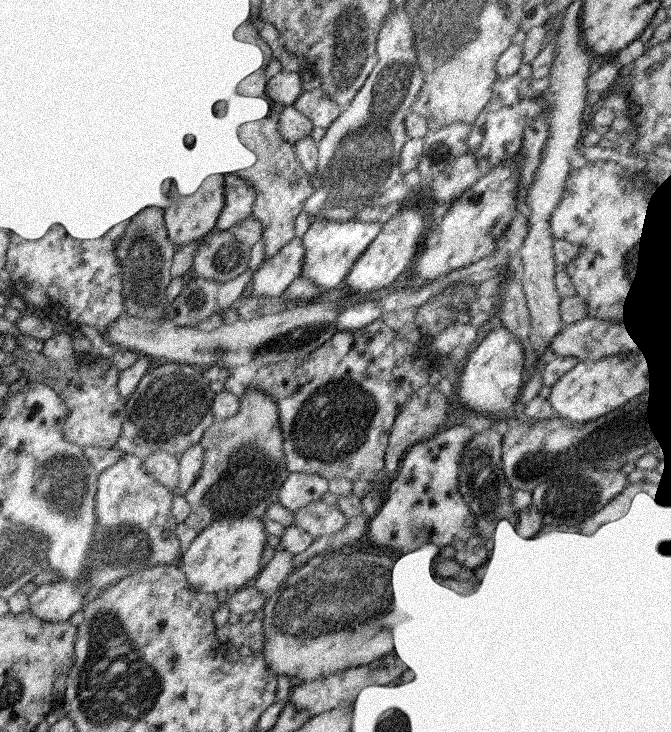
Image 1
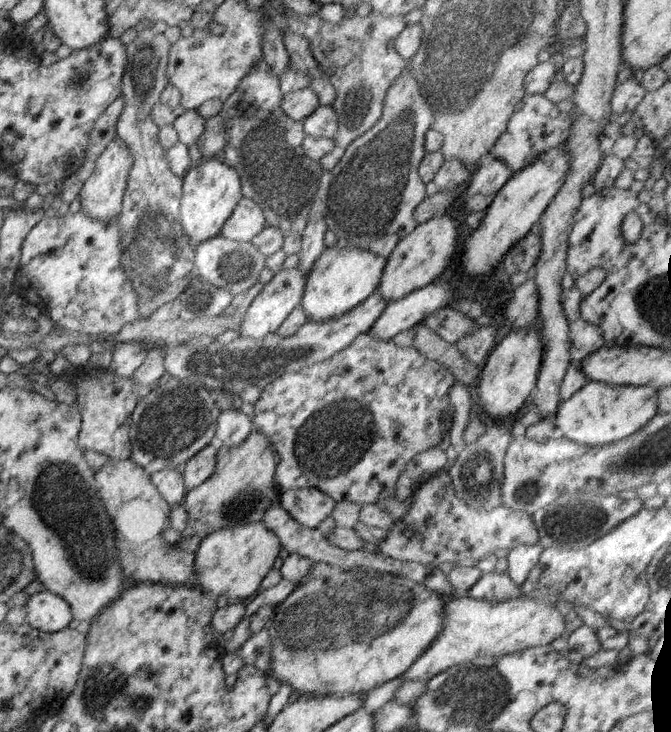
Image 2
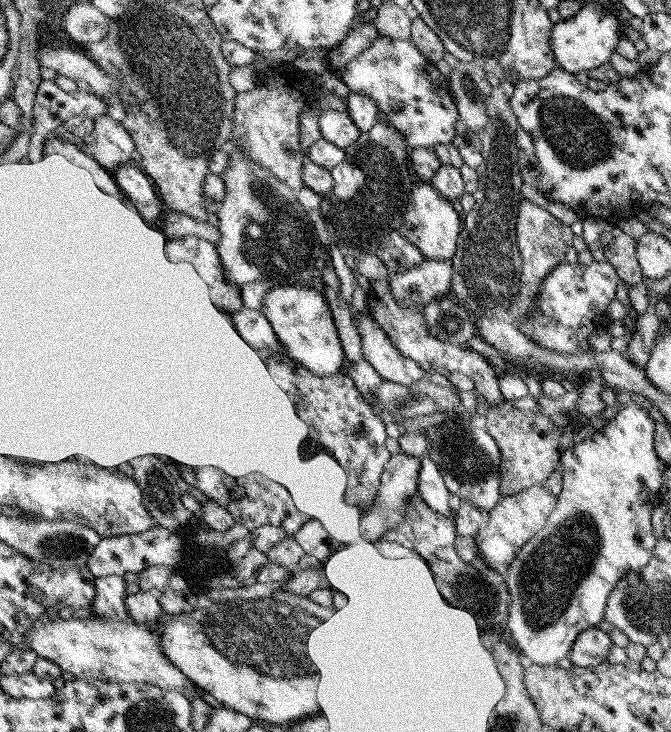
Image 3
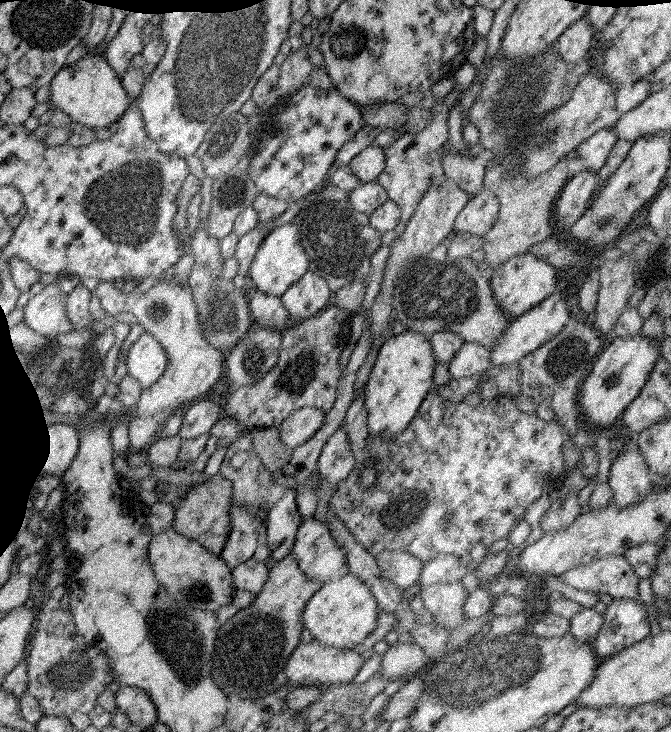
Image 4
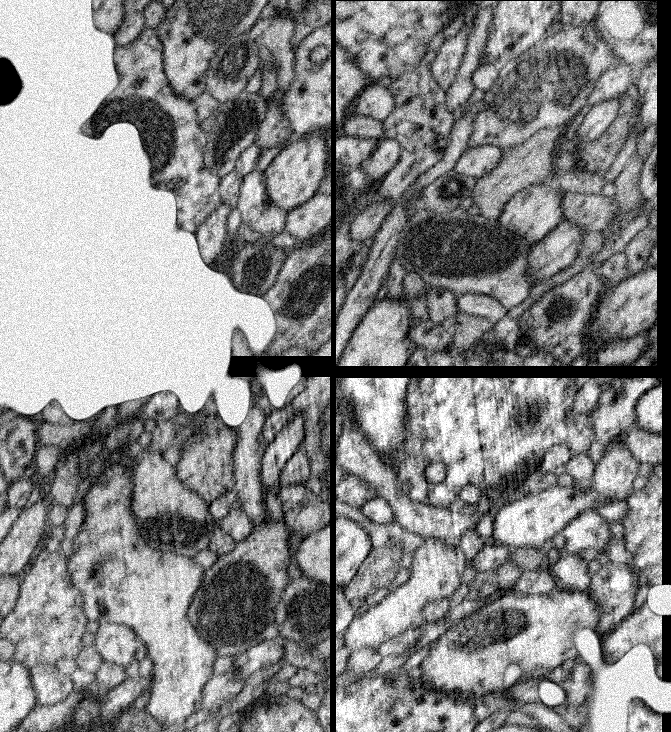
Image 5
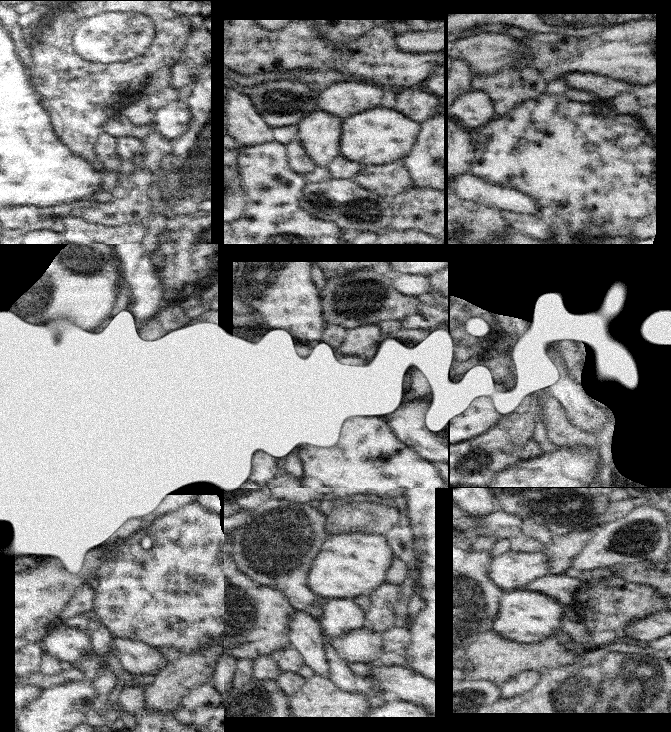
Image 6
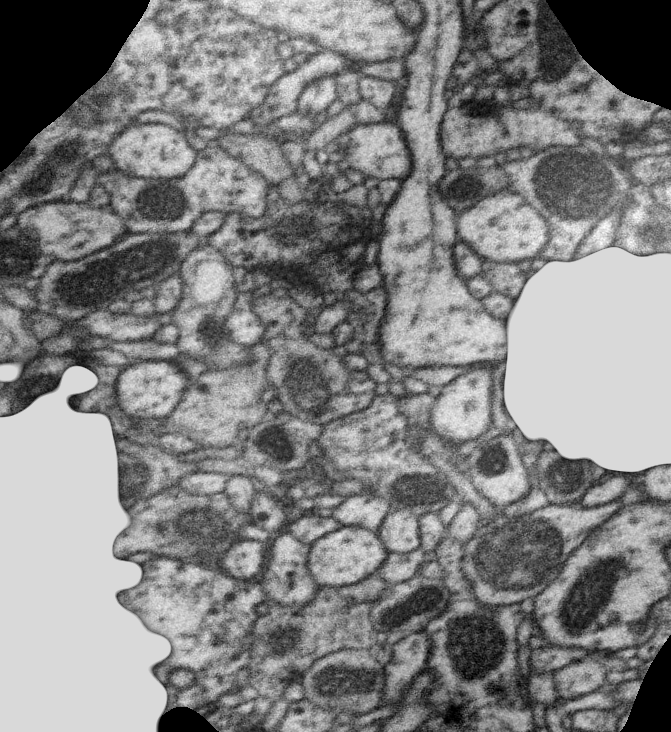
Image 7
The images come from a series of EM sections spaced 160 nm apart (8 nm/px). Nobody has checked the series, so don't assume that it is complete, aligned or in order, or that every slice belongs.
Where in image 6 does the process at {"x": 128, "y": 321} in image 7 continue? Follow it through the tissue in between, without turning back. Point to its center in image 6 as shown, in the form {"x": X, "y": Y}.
{"x": 509, "y": 571}

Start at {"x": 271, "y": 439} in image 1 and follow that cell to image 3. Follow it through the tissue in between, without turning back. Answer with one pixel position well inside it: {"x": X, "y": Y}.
{"x": 482, "y": 600}

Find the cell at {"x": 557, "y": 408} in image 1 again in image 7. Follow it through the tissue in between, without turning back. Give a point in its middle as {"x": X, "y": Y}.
{"x": 156, "y": 151}

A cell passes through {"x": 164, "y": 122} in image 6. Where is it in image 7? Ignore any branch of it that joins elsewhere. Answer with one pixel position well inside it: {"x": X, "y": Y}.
{"x": 245, "y": 327}

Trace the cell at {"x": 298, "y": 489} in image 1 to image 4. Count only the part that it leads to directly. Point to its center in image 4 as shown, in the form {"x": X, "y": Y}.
{"x": 404, "y": 571}

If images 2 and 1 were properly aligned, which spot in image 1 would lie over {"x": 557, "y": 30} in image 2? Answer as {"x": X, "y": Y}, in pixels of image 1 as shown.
{"x": 539, "y": 4}

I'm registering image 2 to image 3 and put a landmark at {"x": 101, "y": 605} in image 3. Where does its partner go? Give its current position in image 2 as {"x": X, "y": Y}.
{"x": 534, "y": 578}

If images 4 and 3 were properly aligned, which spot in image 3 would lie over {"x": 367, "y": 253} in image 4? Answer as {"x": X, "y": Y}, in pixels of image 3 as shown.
{"x": 334, "y": 211}

